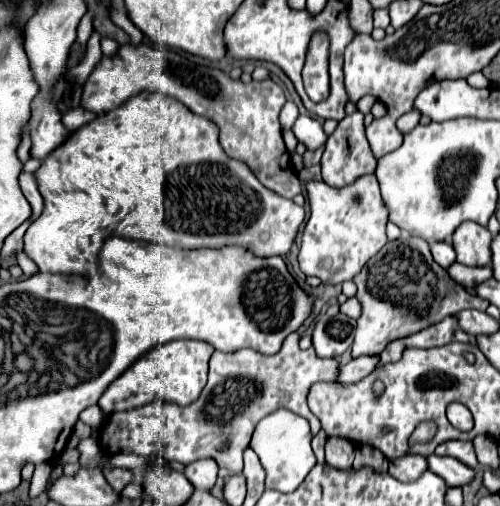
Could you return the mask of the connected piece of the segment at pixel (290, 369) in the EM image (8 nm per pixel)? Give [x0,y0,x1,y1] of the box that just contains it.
[100,333,340,475]

